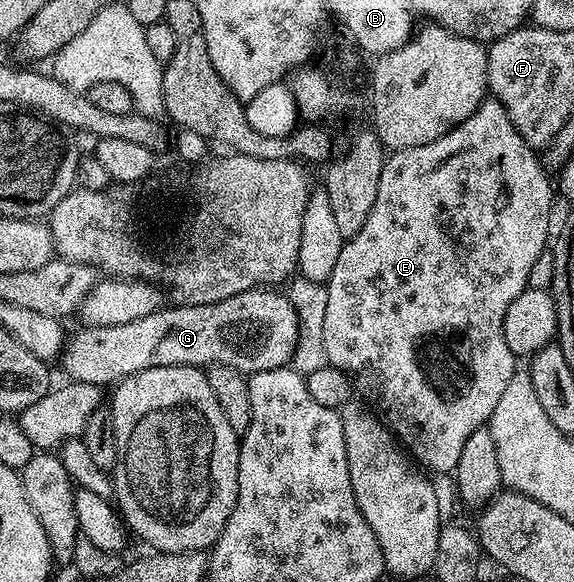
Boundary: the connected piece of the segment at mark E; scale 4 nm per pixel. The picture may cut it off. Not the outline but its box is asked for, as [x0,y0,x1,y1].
[323,97,555,472]

